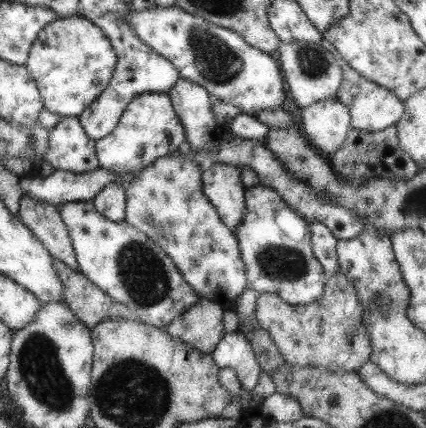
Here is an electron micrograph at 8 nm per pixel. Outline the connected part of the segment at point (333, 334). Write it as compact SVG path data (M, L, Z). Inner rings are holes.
M340 272L327 279L318 300L304 307L286 304L273 294L258 294L255 300L255 319L259 326L269 334L278 352L283 356L284 362L289 365L322 367L330 373L342 374L356 371L361 364L368 361L371 348L368 333L363 325L362 308L360 308L354 287Z

